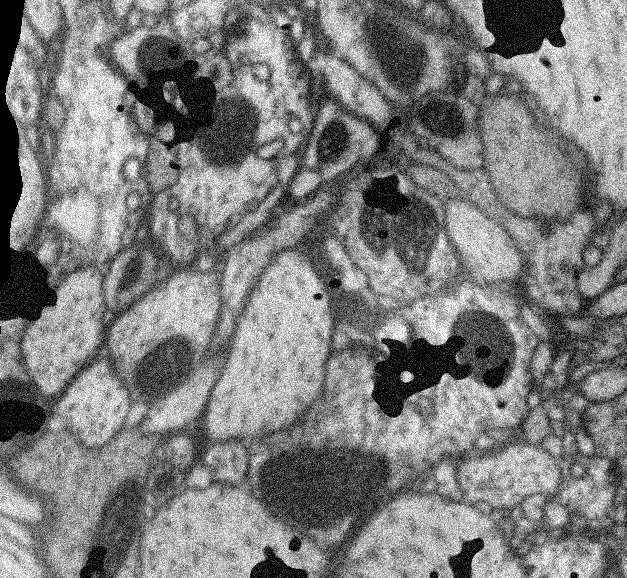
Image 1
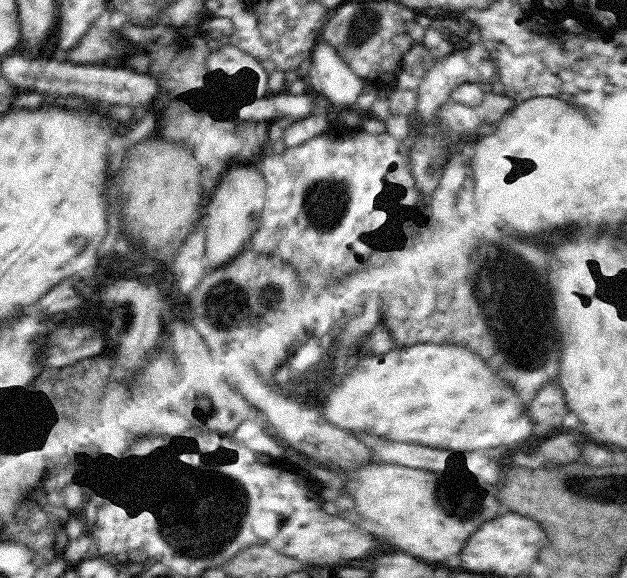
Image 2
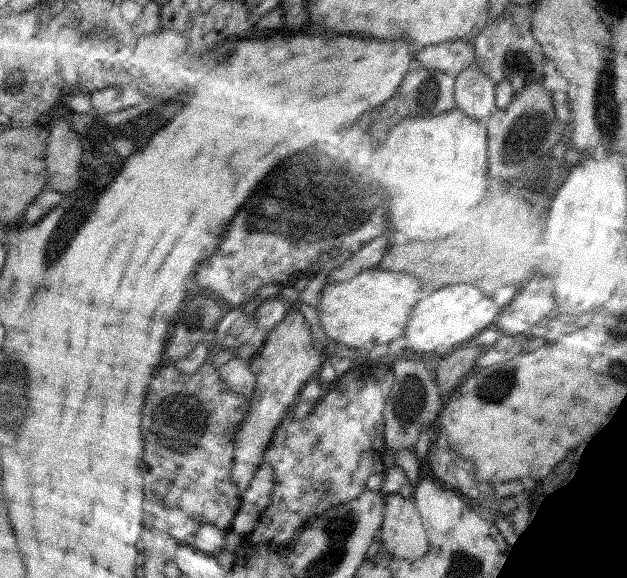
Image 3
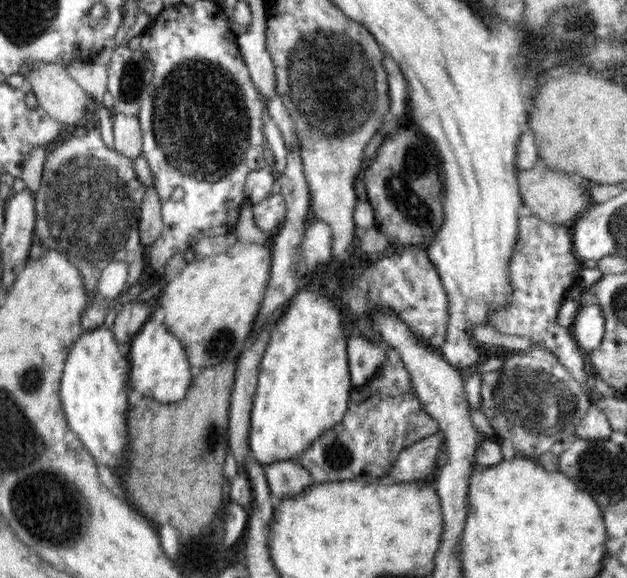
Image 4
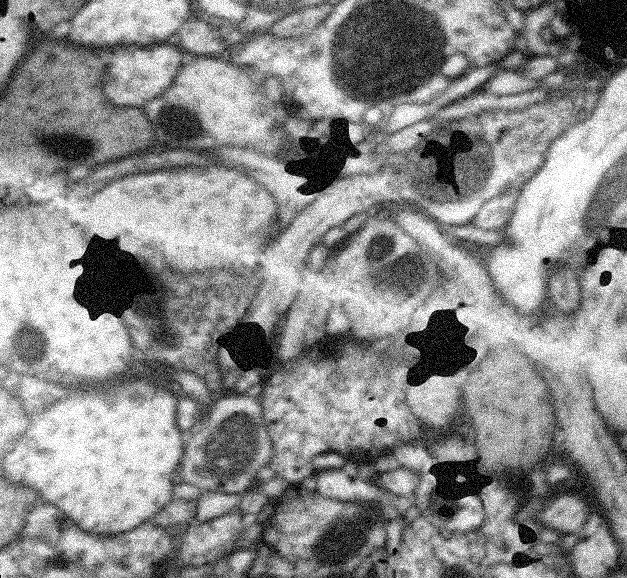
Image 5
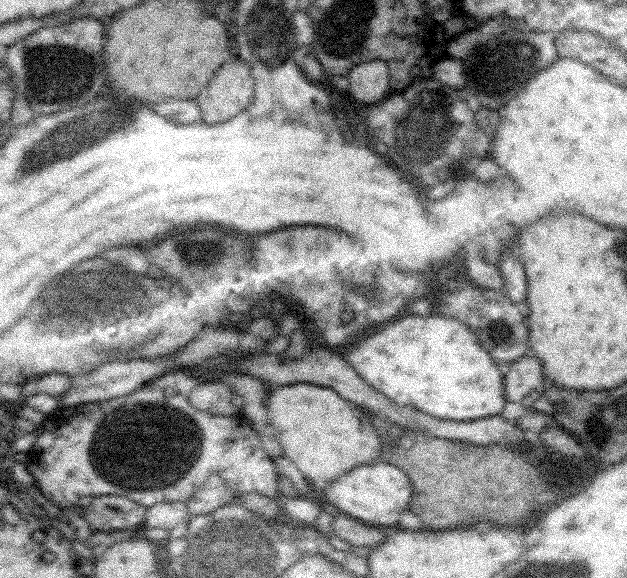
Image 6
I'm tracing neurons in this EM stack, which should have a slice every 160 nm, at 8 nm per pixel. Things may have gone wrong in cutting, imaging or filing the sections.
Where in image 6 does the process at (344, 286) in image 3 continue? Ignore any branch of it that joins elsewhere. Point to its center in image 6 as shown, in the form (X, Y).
(323, 436)

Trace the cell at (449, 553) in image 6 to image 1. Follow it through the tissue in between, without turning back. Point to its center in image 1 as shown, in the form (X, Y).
(56, 340)

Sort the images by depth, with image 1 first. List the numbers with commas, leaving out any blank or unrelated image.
1, 2, 5, 4, 6, 3

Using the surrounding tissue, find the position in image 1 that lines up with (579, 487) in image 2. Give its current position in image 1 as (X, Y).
(141, 478)

